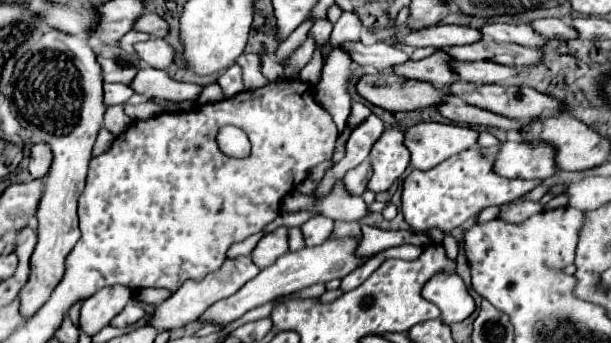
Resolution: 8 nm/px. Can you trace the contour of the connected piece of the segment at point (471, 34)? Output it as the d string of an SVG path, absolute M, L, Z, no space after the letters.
M431 26L431 30L419 30L419 32L409 32L403 40L401 46L407 48L419 48L419 46L433 46L433 48L451 48L451 46L467 46L483 40L481 30L465 28L465 26Z

